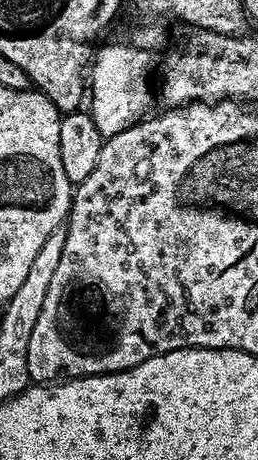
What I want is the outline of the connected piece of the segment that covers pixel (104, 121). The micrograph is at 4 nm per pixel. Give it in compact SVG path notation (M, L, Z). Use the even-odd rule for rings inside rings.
M143 28L139 32L138 48L135 44L107 44L99 53L94 53L89 64L89 111L97 130L103 137L116 136L126 128L132 128L152 111L151 108L151 52L147 48L159 48L163 44L163 36L151 28Z

